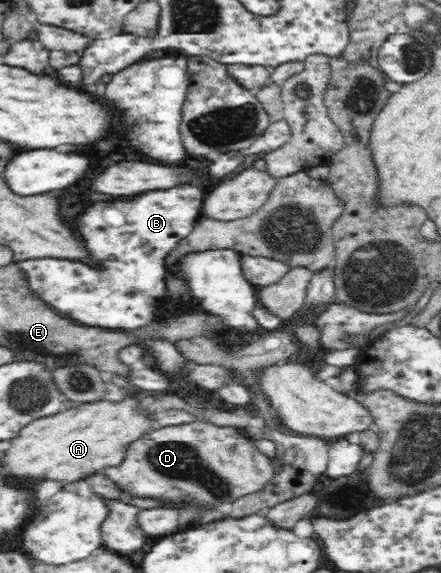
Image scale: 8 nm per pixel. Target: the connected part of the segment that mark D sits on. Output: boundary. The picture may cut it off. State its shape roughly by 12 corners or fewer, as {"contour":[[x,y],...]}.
{"contour":[[199,420],[129,443],[105,477],[131,497],[229,509],[272,459]]}

